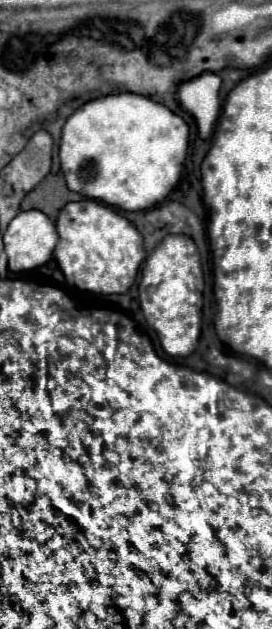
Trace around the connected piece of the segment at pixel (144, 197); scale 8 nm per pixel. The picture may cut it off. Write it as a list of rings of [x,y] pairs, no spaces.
[[[109,95],[79,107],[65,123],[59,159],[67,187],[107,205],[141,211],[165,200],[181,179],[189,127],[165,105],[143,95]]]

